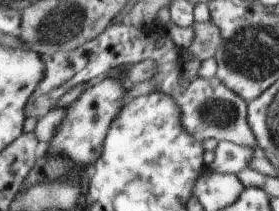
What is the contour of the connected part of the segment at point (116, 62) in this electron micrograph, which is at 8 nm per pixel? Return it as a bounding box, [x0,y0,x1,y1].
[27,20,257,151]

